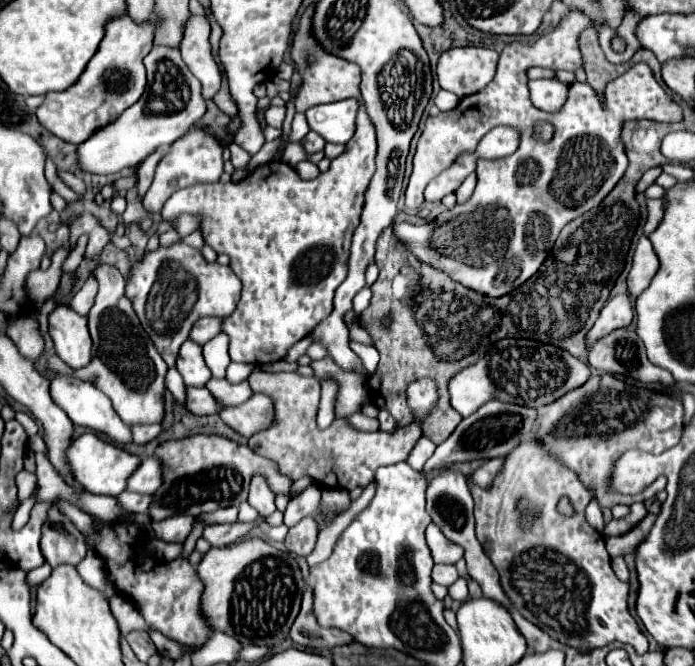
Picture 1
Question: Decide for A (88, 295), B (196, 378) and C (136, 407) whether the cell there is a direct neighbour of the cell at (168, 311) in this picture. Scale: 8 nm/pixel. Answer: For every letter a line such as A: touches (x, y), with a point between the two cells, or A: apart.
A: apart
B: touches (177, 353)
C: touches (142, 326)

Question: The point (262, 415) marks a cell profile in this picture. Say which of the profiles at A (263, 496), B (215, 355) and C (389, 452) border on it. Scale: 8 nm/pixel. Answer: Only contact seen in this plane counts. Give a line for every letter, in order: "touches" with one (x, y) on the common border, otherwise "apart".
A: apart
B: apart
C: touches (273, 409)

